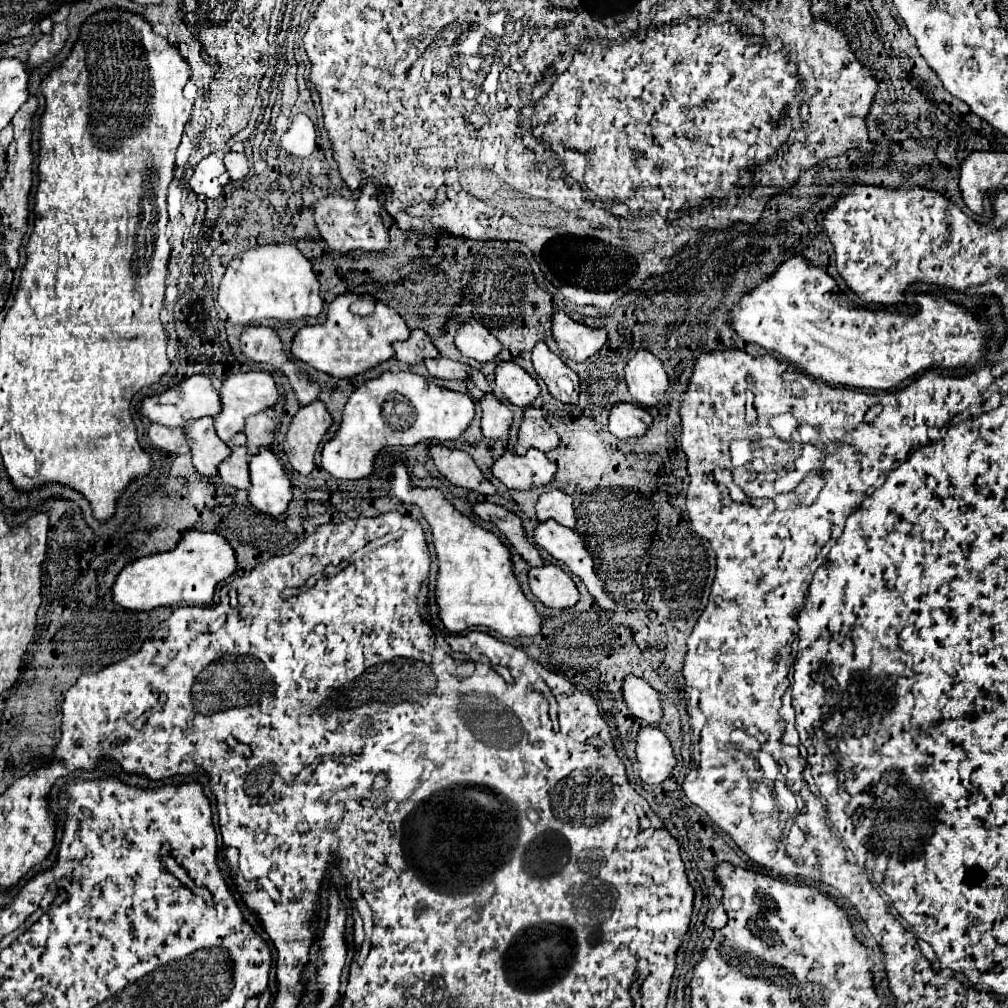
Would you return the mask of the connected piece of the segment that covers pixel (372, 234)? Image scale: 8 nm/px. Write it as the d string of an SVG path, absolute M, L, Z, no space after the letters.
M361 194L355 200L347 200L342 196L328 196L318 200L314 210L316 228L326 240L328 248L338 254L348 254L352 250L368 250L368 252L386 252L388 234L381 217L381 204L375 196Z

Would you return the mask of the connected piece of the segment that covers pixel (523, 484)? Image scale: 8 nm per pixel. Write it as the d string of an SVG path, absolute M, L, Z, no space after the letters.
M506 450L504 456L494 462L492 474L504 486L524 492L548 484L556 474L556 464L552 464L540 450L528 450L526 456Z

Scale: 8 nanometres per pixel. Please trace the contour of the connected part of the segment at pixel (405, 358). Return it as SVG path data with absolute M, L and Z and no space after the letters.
M412 330L406 342L394 342L394 350L396 358L404 364L418 364L426 358L438 358L438 350L424 330Z

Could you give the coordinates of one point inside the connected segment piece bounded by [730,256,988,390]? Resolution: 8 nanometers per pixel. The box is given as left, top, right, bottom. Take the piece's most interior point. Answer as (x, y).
(806, 324)

